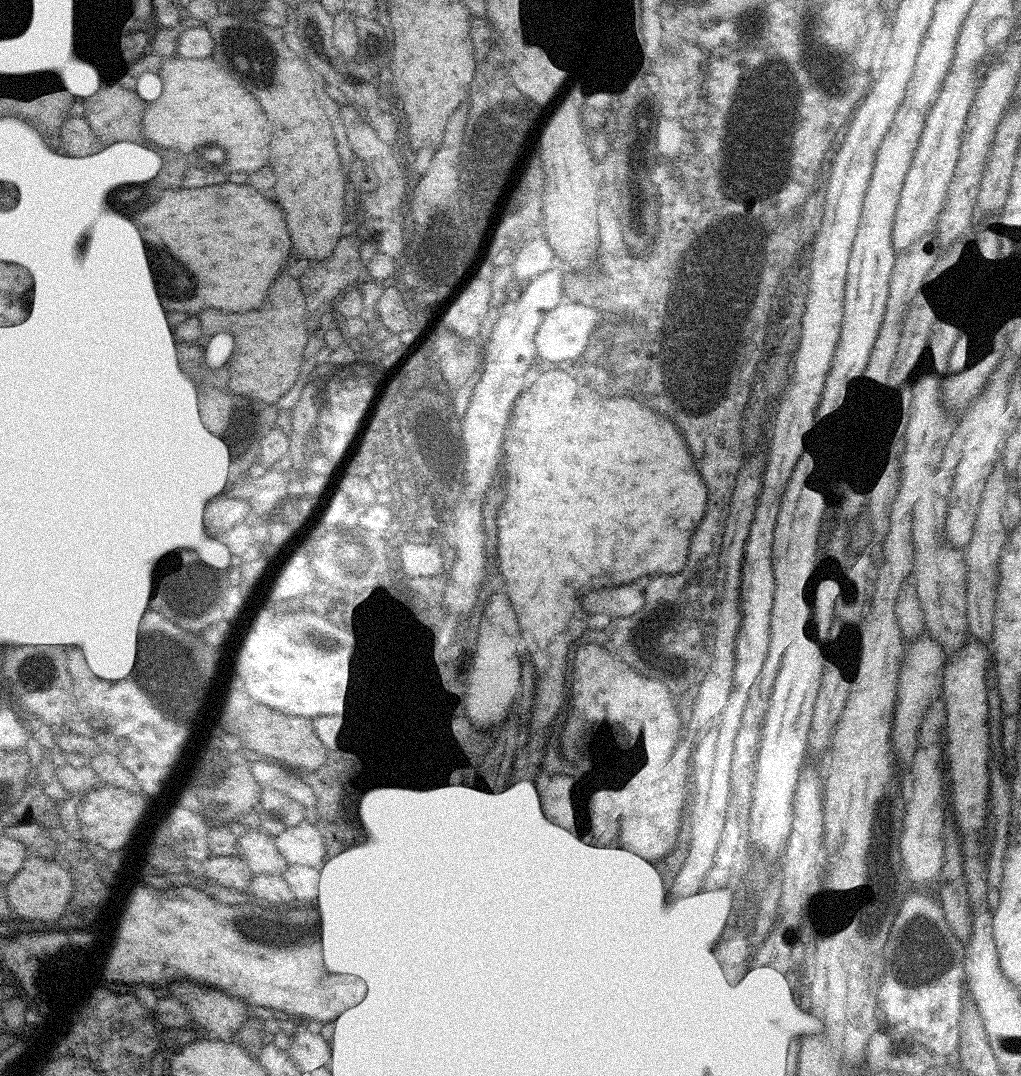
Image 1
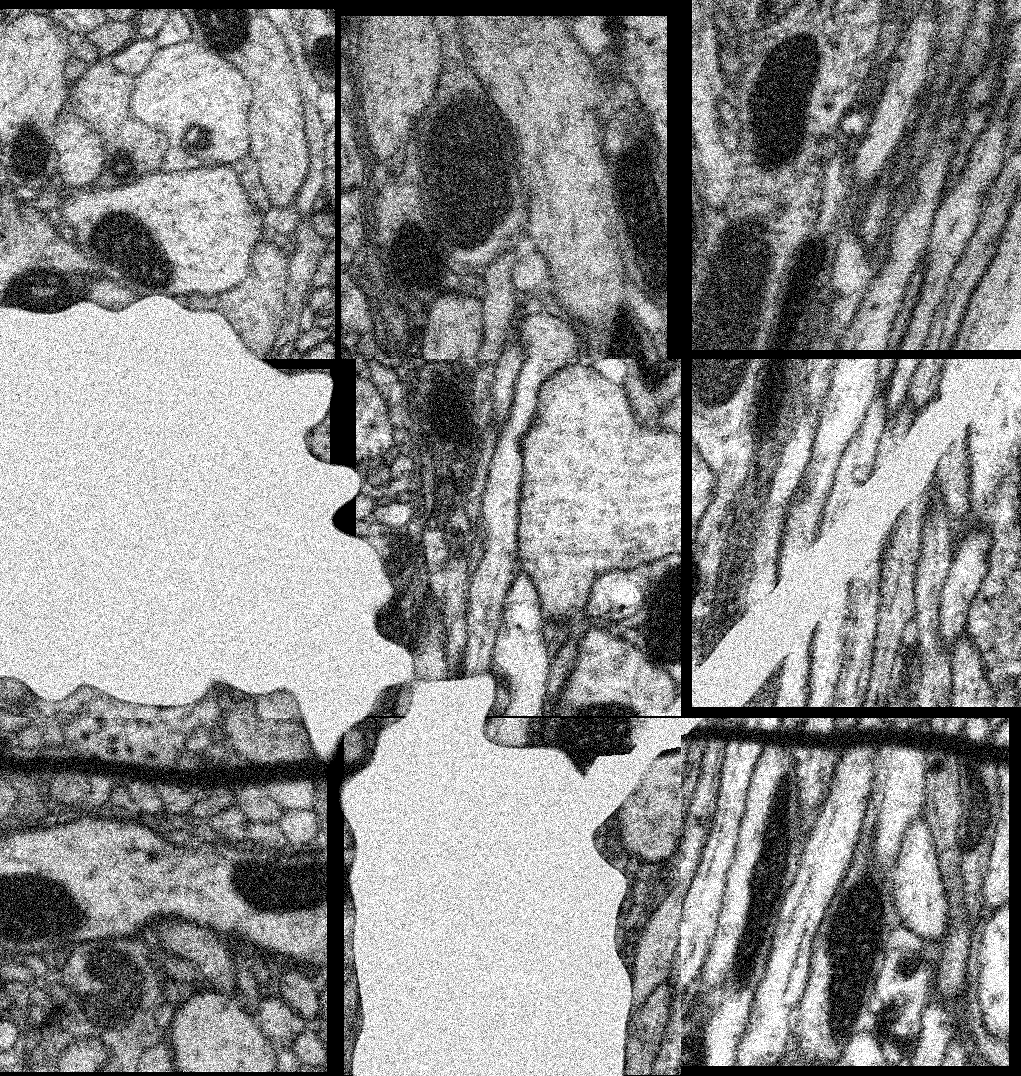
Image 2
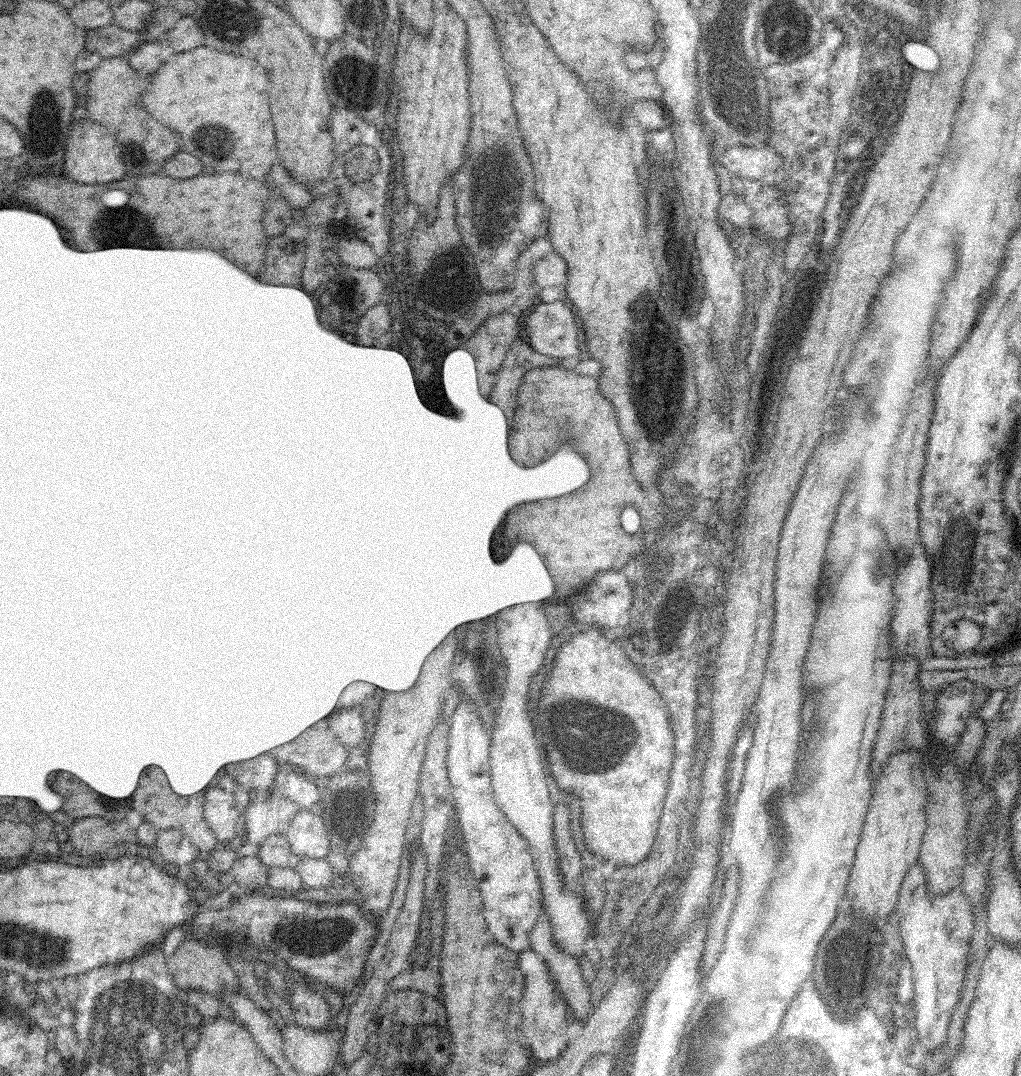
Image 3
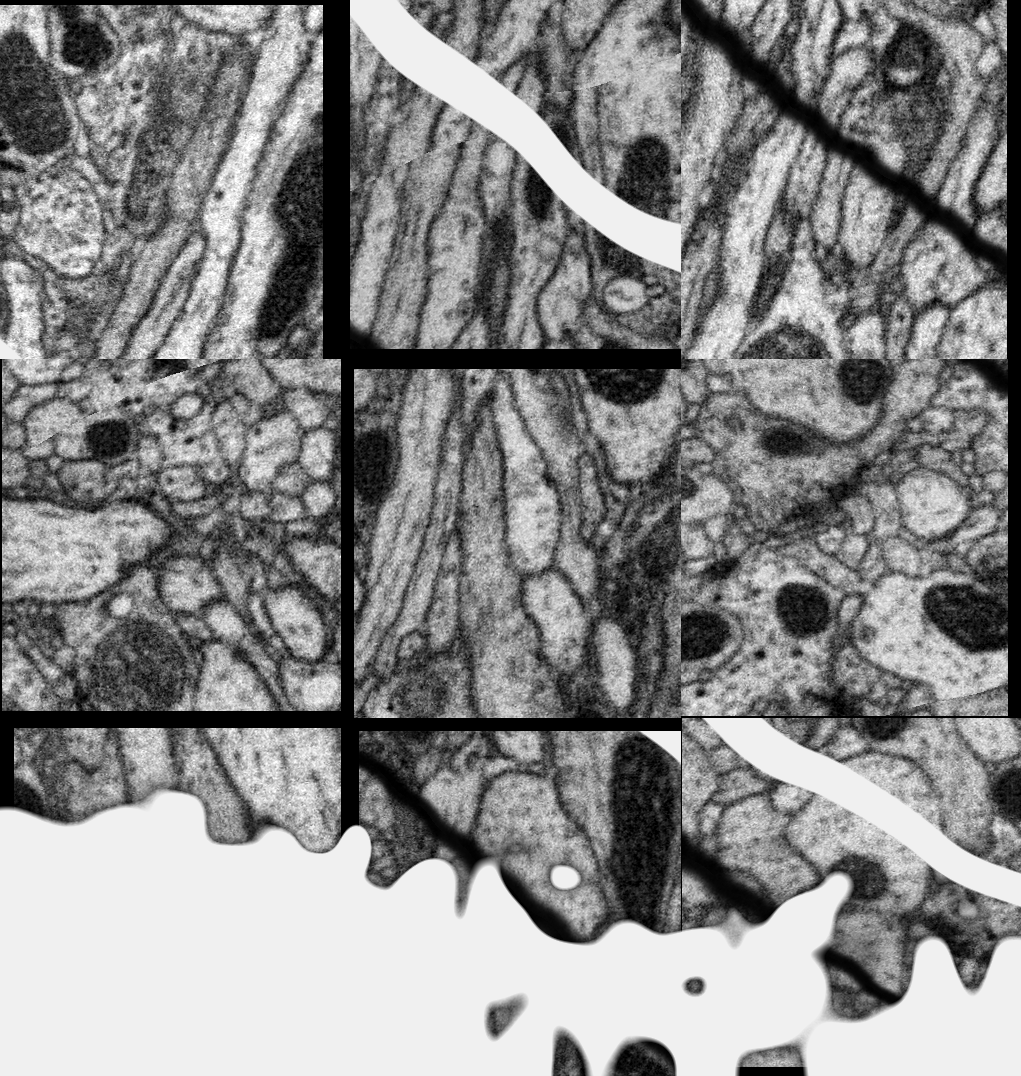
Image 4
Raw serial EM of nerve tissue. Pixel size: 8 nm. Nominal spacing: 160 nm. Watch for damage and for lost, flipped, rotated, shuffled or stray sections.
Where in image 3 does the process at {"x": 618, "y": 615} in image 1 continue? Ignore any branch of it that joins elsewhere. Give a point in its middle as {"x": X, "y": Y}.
{"x": 608, "y": 598}

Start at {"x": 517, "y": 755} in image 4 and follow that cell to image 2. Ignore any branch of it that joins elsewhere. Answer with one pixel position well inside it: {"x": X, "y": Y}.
{"x": 550, "y": 343}

